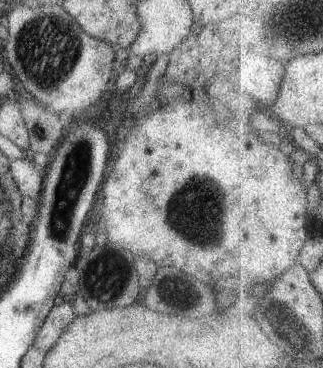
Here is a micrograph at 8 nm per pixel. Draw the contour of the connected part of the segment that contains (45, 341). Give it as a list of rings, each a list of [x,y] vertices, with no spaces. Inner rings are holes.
[[[60,300],[45,317],[40,331],[36,334],[32,347],[37,350],[48,352],[64,333],[64,330],[74,321],[72,306]]]

